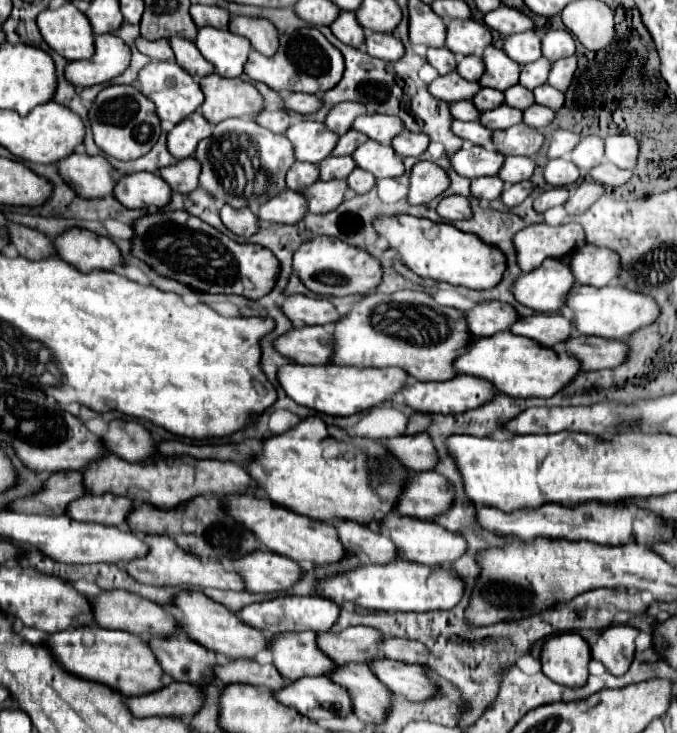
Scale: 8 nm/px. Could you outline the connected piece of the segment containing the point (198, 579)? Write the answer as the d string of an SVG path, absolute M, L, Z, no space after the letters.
M143 536L145 544L149 546L149 552L143 558L135 558L125 564L125 570L129 576L143 584L153 586L197 586L197 588L221 588L221 590L243 590L243 584L239 582L239 574L227 570L221 562L201 562L197 556L187 554L185 550L179 550L175 542L167 536Z

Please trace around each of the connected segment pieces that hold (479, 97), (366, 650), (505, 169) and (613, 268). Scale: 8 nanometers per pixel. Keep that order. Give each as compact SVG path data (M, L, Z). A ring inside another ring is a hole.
M481 88L473 98L471 102L475 104L477 110L487 110L487 108L495 108L503 102L503 92L499 90L493 90L493 88Z
M349 626L341 632L317 632L317 646L333 662L369 662L381 656L377 650L381 634L369 626Z
M525 156L505 158L505 162L503 162L503 166L501 166L497 176L505 184L515 184L515 182L529 180L529 176L533 174L533 168L535 168L535 162L531 158L525 158Z
M583 244L571 252L571 272L577 284L607 286L619 276L619 256L607 248Z

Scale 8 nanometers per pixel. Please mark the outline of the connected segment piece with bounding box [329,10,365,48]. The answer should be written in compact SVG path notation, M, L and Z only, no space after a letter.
M341 10L339 16L333 20L333 24L329 26L331 32L345 44L349 46L359 46L363 44L363 28L355 22L355 14L353 12L347 12L347 10Z

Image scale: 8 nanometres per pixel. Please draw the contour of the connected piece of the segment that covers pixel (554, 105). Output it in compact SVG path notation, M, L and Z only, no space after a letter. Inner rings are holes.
M549 84L537 86L537 88L533 90L533 94L535 94L535 102L537 102L537 104L543 104L543 106L547 106L547 108L551 108L551 110L559 110L561 104L563 104L563 92L555 90L555 88L549 86Z

